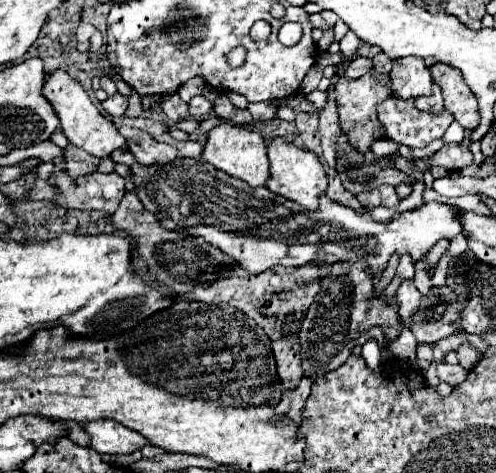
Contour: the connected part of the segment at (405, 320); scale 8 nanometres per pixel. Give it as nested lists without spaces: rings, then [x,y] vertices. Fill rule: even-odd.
[[[408,280],[408,284],[400,286],[400,292],[396,294],[396,304],[398,304],[398,316],[402,318],[402,324],[406,328],[410,328],[412,324],[412,316],[418,312],[420,308],[420,298],[422,294],[418,292],[418,288],[414,286],[412,280]]]

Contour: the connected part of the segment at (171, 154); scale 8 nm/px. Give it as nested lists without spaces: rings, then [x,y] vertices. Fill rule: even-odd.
[[[122,126],[118,132],[126,138],[126,148],[134,154],[136,162],[150,166],[150,164],[170,164],[176,160],[176,148],[170,144],[156,142],[148,132],[138,128]]]

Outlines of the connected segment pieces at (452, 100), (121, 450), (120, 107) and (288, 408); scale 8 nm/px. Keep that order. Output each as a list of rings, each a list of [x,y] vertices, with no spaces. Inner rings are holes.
[[[436,64],[430,68],[430,72],[432,80],[442,88],[444,108],[452,112],[452,116],[462,128],[476,130],[480,126],[476,96],[472,96],[472,90],[464,82],[460,70],[446,64]]]
[[[112,420],[88,422],[84,430],[92,438],[90,446],[100,454],[132,454],[148,444],[142,434],[132,432],[130,428],[124,428]]]
[[[122,94],[108,96],[108,98],[102,102],[102,108],[104,108],[110,116],[124,116],[124,112],[126,112],[126,108],[128,108],[128,98],[124,98]]]
[[[302,378],[298,388],[288,390],[288,392],[284,392],[284,394],[282,394],[282,400],[278,402],[278,406],[276,406],[276,412],[274,412],[274,414],[276,414],[278,418],[286,416],[294,426],[300,426],[300,422],[302,422],[304,402],[306,402],[306,398],[310,396],[310,386],[312,386],[312,380]]]

